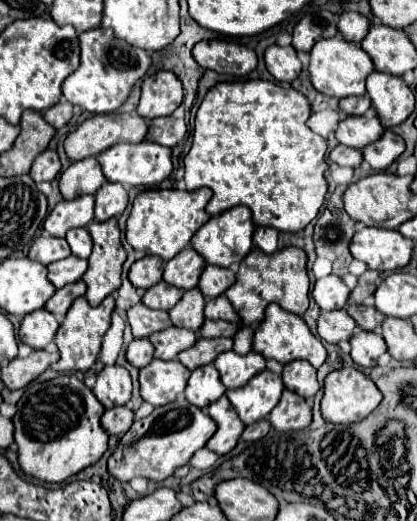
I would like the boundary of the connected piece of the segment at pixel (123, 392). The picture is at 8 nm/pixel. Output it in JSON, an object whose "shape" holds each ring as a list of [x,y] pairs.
{"shape":[[[120,365],[104,367],[98,373],[98,381],[94,385],[94,395],[98,401],[110,409],[118,405],[126,405],[132,399],[132,379],[130,373]]]}

